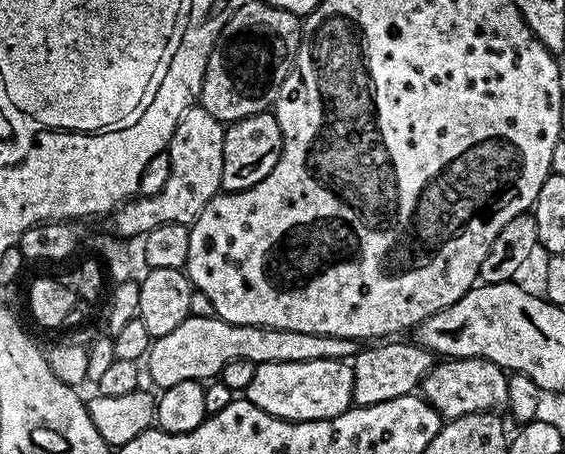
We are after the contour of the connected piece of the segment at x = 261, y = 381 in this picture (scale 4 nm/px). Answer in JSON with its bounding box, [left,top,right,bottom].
[243,359,354,423]

